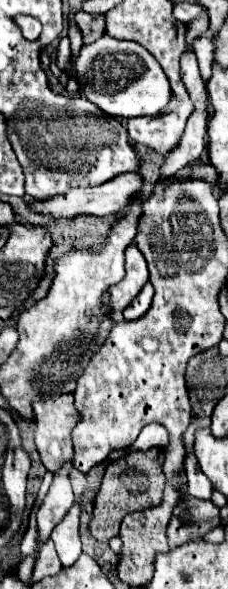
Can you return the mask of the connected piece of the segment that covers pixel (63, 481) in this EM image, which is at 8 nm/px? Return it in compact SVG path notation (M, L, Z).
M71 461L63 463L63 469L55 475L49 493L45 495L41 507L37 509L37 525L39 525L39 545L43 545L53 527L65 519L69 509L75 503L71 483L69 483L69 469L73 467Z

